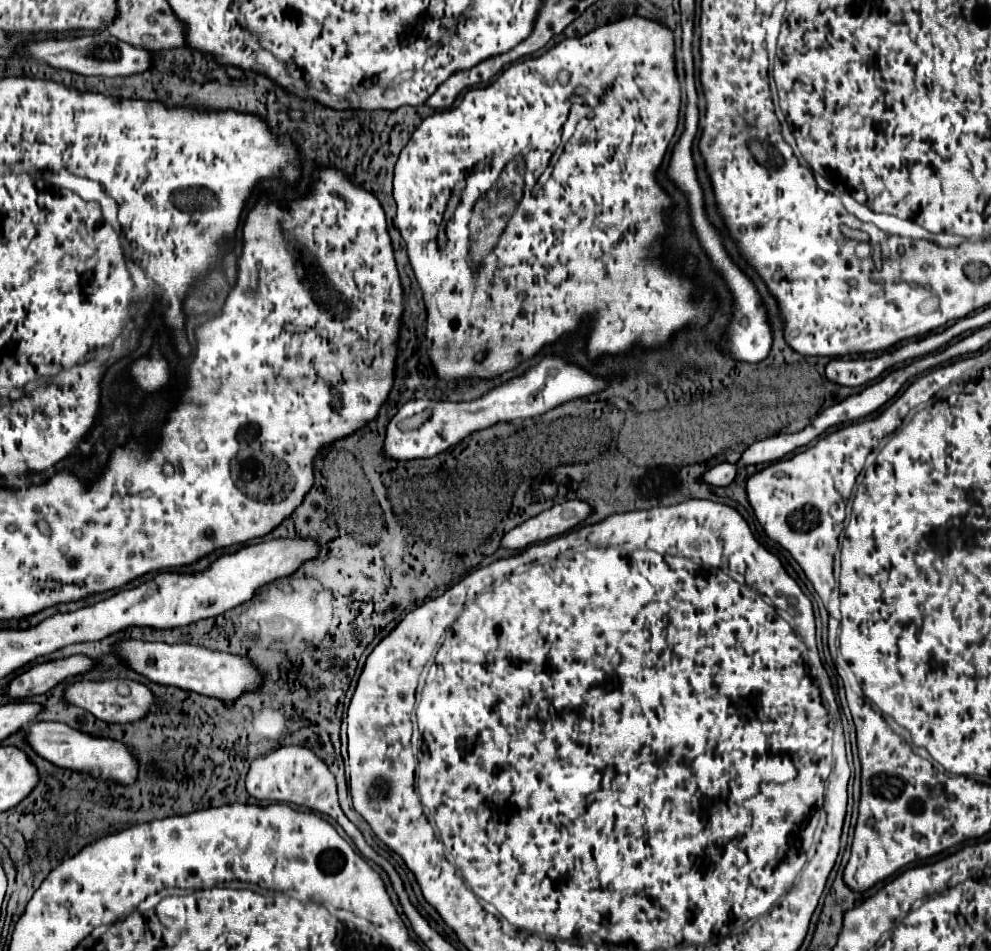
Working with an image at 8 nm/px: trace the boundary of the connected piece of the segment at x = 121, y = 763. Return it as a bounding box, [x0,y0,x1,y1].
[25,721,137,783]

